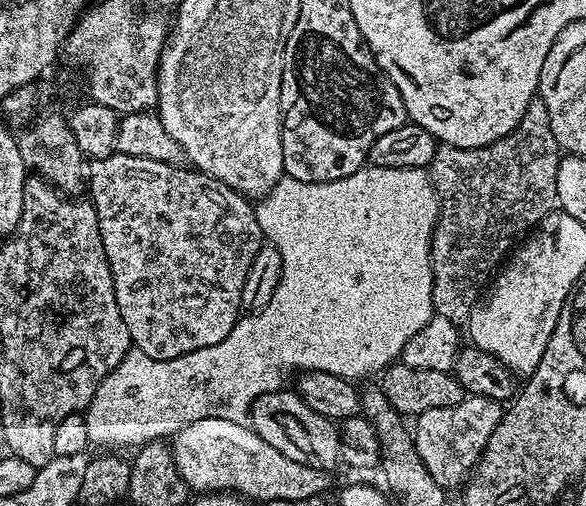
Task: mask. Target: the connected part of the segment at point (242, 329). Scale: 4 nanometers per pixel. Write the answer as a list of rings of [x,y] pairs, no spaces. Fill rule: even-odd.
[[[366,164],[364,169],[355,171],[355,175],[347,175],[343,179],[335,179],[327,183],[303,183],[299,179],[282,177],[281,182],[267,196],[256,202],[255,212],[261,228],[262,238],[278,249],[282,256],[282,278],[265,307],[246,312],[237,318],[235,327],[231,327],[231,335],[227,339],[219,339],[211,347],[203,347],[199,351],[191,351],[187,355],[179,355],[179,359],[151,359],[151,355],[143,355],[143,351],[130,348],[129,354],[112,369],[99,383],[91,403],[83,414],[87,423],[87,435],[90,442],[96,445],[133,445],[140,447],[158,439],[172,438],[173,434],[201,419],[225,419],[244,422],[253,412],[255,399],[261,395],[278,392],[285,381],[285,373],[296,371],[325,371],[331,375],[358,379],[380,374],[388,365],[400,358],[403,347],[407,347],[407,339],[418,333],[433,316],[433,264],[431,263],[431,239],[433,229],[437,225],[437,216],[441,213],[441,203],[428,172],[423,169],[400,169],[399,167],[379,167]]]

